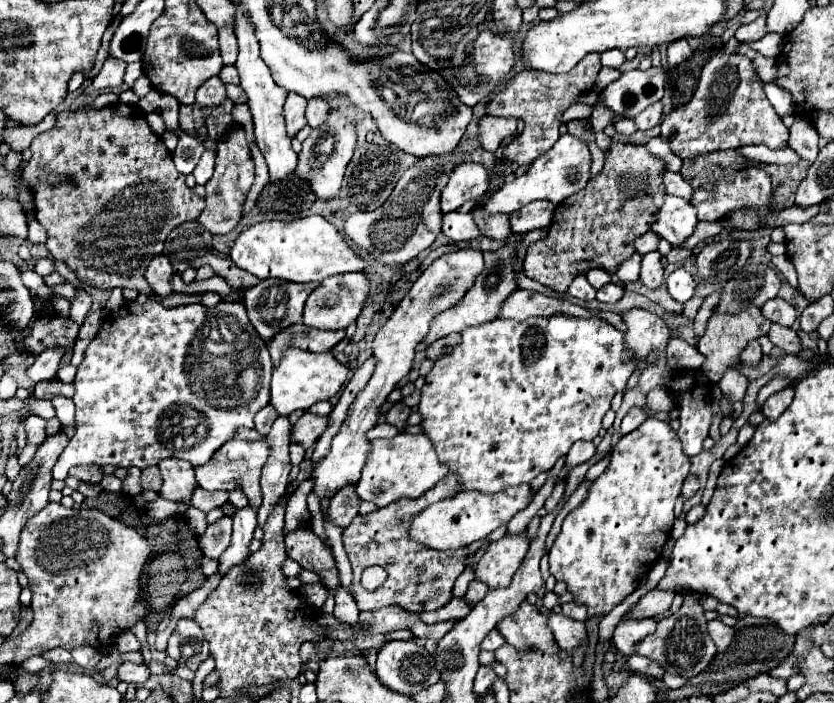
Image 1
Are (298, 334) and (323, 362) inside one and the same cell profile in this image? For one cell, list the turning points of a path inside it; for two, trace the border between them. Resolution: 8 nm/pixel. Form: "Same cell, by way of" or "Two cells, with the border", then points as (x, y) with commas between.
Two cells, with the border (275, 367), (279, 366), (283, 353), (286, 353), (290, 348), (302, 349), (311, 353), (332, 352)

